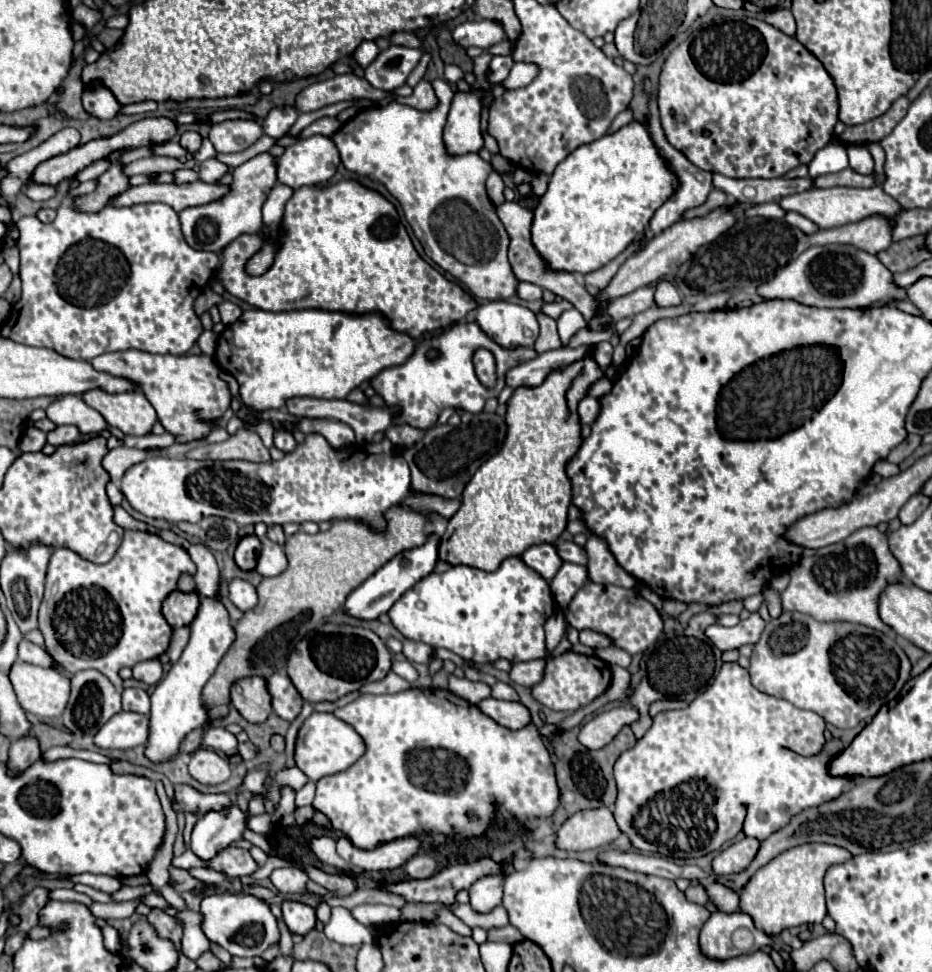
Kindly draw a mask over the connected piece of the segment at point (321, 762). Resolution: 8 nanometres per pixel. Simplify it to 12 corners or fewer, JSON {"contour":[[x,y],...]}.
{"contour":[[312,712],[296,738],[296,766],[320,780],[348,770],[362,736]]}

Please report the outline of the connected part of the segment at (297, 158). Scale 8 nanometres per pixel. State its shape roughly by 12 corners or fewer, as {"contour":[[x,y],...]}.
{"contour":[[310,136],[284,150],[278,182],[326,184],[340,164],[334,142]]}

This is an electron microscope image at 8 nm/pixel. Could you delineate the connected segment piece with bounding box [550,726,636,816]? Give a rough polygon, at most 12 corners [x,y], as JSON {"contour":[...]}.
{"contour":[[628,726],[586,750],[578,728],[550,736],[558,810],[616,802],[612,766],[636,742]]}

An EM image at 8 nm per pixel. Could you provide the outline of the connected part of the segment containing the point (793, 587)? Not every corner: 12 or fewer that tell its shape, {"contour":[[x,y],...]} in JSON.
{"contour":[[860,528],[792,568],[786,612],[888,630],[876,590],[900,578],[886,534]]}

